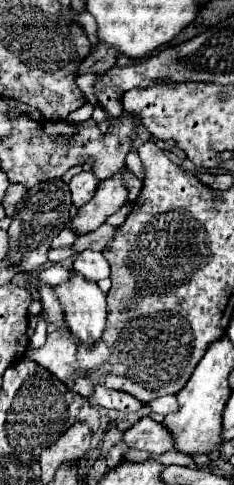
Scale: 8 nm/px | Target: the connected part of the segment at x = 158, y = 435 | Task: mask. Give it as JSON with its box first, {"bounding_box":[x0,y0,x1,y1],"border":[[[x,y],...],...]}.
{"bounding_box":[123,417,173,455],"border":[[[143,417],[133,427],[129,427],[123,433],[123,441],[133,449],[145,449],[157,455],[173,449],[169,431],[161,423],[155,423],[151,417]]]}

